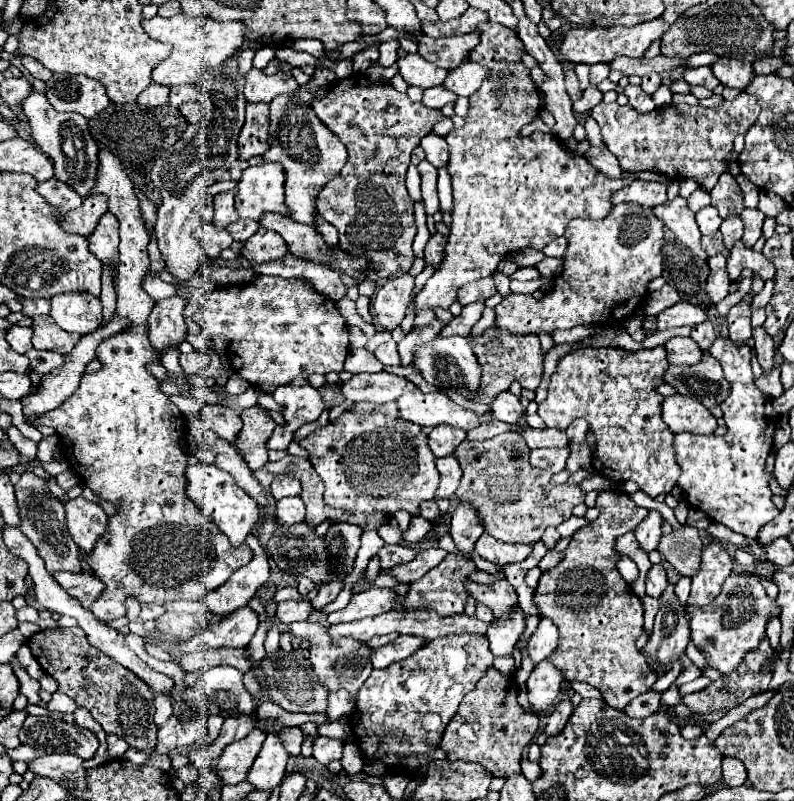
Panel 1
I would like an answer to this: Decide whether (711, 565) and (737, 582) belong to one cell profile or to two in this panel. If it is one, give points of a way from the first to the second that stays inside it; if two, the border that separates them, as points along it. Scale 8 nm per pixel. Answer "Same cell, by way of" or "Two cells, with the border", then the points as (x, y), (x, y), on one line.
Two cells, with the border (687, 603), (696, 605), (707, 605), (713, 602), (713, 600), (721, 593), (723, 582), (727, 579), (727, 576), (730, 576), (731, 572), (736, 569)

